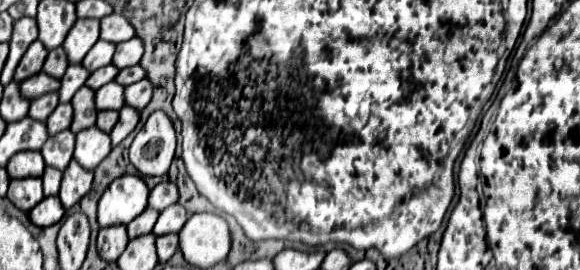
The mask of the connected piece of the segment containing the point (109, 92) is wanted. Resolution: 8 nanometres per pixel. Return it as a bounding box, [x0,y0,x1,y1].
[96,82,124,110]

